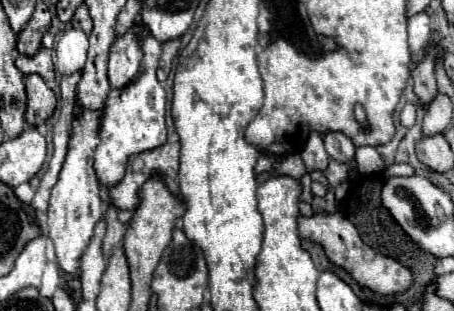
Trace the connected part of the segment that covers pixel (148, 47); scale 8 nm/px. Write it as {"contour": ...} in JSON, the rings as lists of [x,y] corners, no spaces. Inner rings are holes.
{"contour":[[[147,33],[145,37],[137,37],[137,41],[143,51],[141,73],[133,83],[121,89],[111,89],[109,99],[105,103],[105,123],[101,123],[101,143],[95,151],[95,171],[99,181],[107,187],[113,187],[113,183],[121,181],[121,175],[125,175],[125,163],[129,161],[129,155],[149,151],[167,141],[165,91],[155,77],[157,61],[161,55],[161,43],[151,33]]]}

